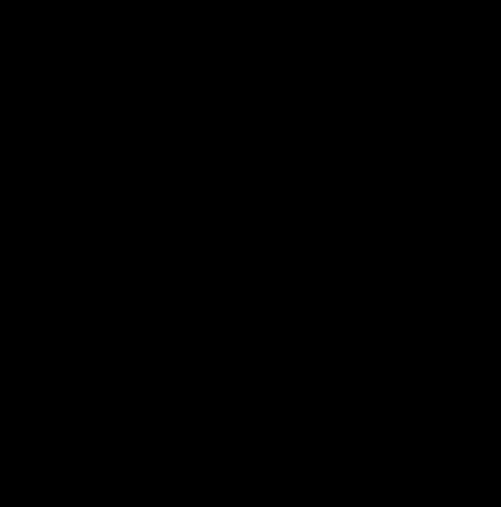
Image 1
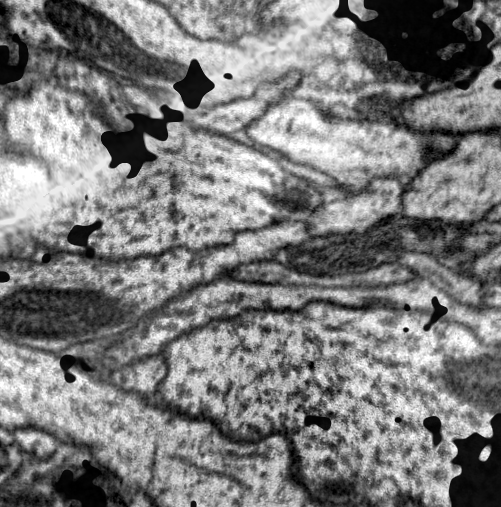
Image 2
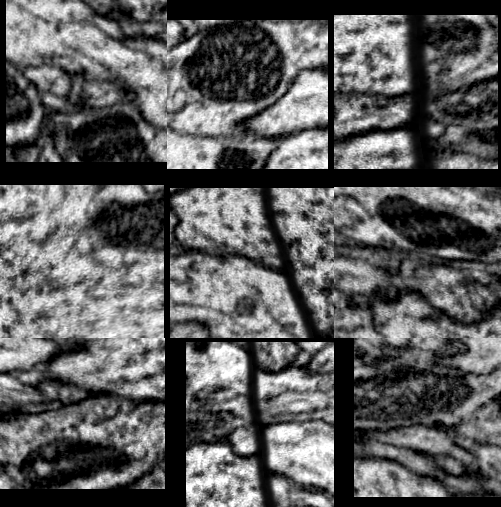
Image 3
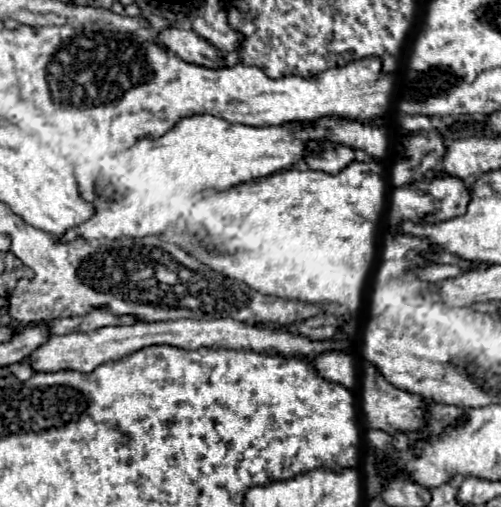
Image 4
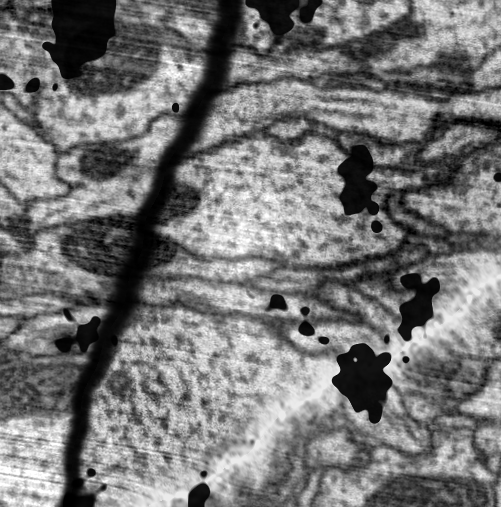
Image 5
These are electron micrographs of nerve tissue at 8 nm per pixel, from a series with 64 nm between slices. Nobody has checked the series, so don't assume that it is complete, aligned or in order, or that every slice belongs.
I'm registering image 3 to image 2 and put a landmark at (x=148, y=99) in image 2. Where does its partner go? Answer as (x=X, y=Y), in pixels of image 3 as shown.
(x=500, y=277)

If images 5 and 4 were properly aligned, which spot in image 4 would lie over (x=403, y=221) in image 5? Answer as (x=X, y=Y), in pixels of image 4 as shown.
(x=395, y=246)

